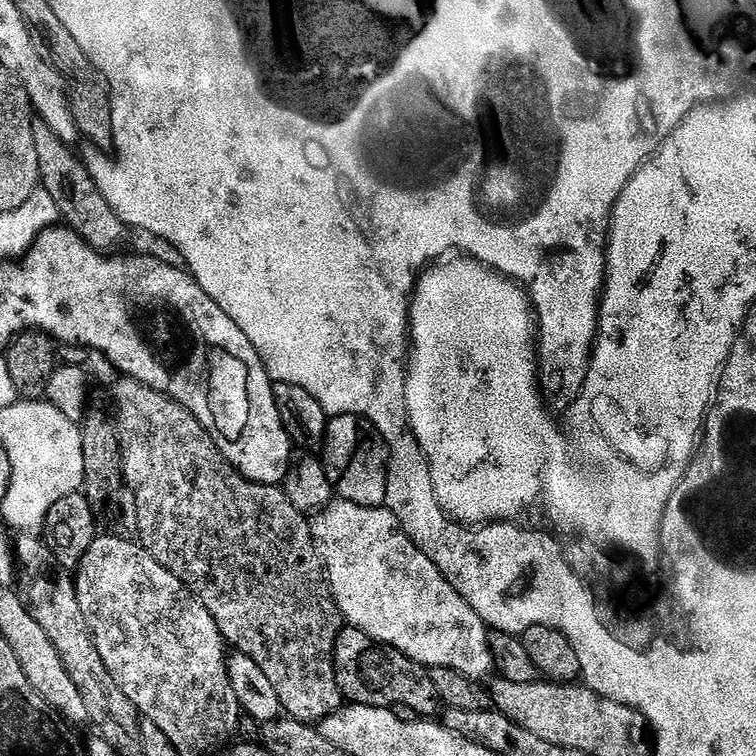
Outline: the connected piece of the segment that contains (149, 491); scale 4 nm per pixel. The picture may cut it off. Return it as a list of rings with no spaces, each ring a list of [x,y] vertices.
[[[128,452],[128,474],[122,480],[126,488],[136,492],[135,531],[140,532],[139,543],[143,544],[158,563],[166,566],[170,574],[178,577],[200,599],[202,606],[206,606],[206,610],[210,610],[225,641],[235,651],[246,654],[246,658],[254,658],[254,662],[258,662],[258,667],[265,672],[266,678],[270,678],[274,691],[278,693],[281,709],[291,719],[301,720],[310,725],[315,725],[340,711],[342,697],[334,670],[334,646],[346,621],[340,613],[339,606],[336,605],[336,599],[332,597],[332,587],[328,584],[326,569],[320,559],[320,551],[317,550],[312,537],[309,517],[299,512],[294,502],[290,502],[290,498],[286,498],[283,487],[274,484],[259,484],[246,479],[220,452],[148,452],[148,456],[144,456],[144,452]]]

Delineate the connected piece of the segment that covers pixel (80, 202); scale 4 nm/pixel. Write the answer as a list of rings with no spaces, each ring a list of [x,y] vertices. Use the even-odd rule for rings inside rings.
[[[42,123],[35,125],[34,150],[38,150],[38,166],[40,167],[40,184],[54,198],[55,205],[60,211],[60,219],[67,227],[85,241],[93,251],[108,254],[124,240],[126,226],[114,214],[110,202],[102,198],[98,186],[94,182],[89,165],[83,164],[76,157],[71,156],[69,149],[60,143]]]

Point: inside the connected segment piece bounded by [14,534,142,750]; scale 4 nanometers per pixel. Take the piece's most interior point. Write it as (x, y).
(49, 591)

